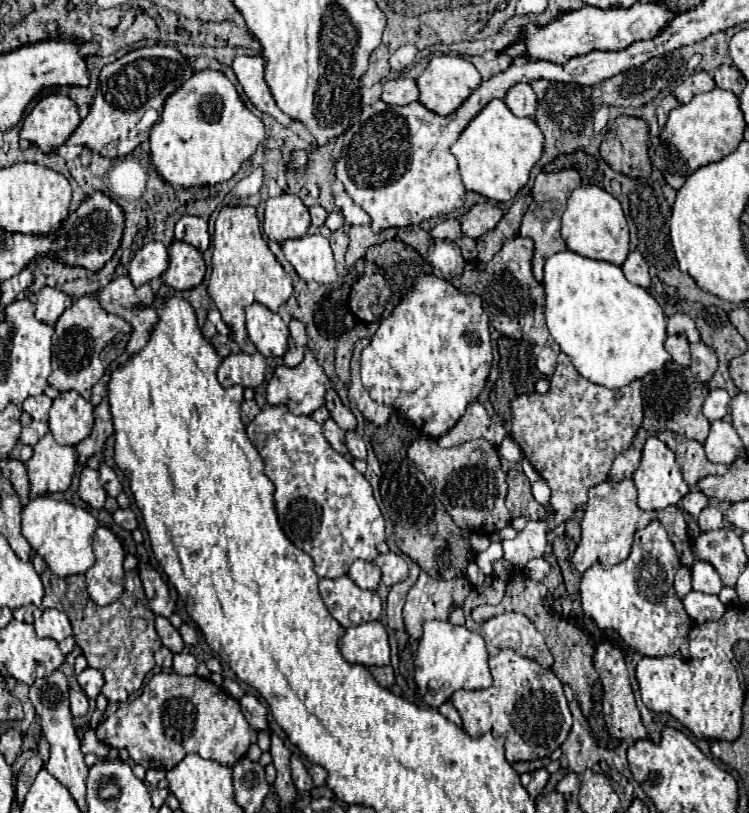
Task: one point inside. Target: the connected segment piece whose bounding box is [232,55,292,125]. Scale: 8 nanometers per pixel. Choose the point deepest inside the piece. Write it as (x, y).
(250, 70)

